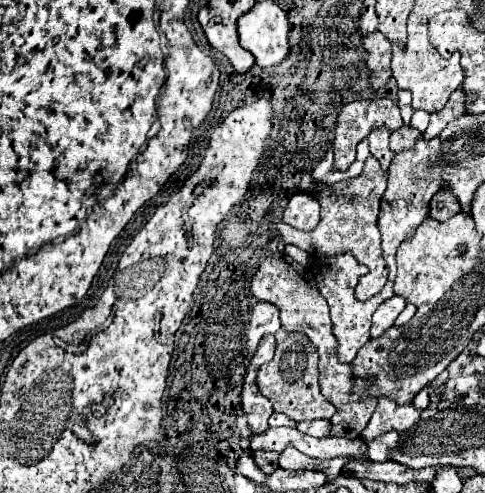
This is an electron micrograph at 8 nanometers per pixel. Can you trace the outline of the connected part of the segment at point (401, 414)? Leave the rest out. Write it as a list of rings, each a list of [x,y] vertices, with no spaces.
[[[381,397],[377,409],[373,411],[369,425],[363,431],[363,439],[375,439],[391,429],[395,429],[397,433],[407,431],[409,427],[413,427],[413,423],[417,423],[421,419],[421,411],[417,411],[413,405],[405,405],[405,407],[397,407],[397,403],[391,403],[391,399]]]

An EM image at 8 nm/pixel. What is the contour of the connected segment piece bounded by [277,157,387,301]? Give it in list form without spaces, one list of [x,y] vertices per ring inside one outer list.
[[[367,157],[365,167],[363,167],[359,177],[339,181],[335,185],[317,183],[317,181],[313,181],[309,171],[303,171],[297,191],[315,195],[319,199],[319,203],[321,203],[319,225],[309,233],[297,231],[297,229],[293,229],[283,222],[277,225],[277,231],[283,239],[283,243],[297,245],[299,249],[303,249],[311,255],[323,255],[323,257],[331,257],[337,253],[351,251],[353,257],[361,265],[367,265],[369,273],[365,277],[361,277],[359,285],[355,287],[355,299],[357,301],[371,299],[373,295],[377,295],[383,289],[383,285],[387,281],[387,267],[385,267],[385,261],[381,257],[381,237],[377,231],[377,215],[379,215],[381,195],[385,193],[385,183],[387,183],[387,171],[381,169],[377,159],[373,159],[373,157]]]

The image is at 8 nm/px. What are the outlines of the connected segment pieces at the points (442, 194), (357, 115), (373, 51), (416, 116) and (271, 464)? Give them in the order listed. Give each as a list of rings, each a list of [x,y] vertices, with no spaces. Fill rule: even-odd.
[[[439,191],[435,197],[433,197],[433,203],[431,203],[431,217],[435,221],[447,221],[451,219],[453,215],[457,215],[461,211],[457,199],[453,199],[453,195],[449,195],[449,191]]]
[[[375,99],[375,101],[353,101],[343,105],[343,109],[337,115],[337,127],[333,137],[333,153],[335,153],[334,169],[345,171],[355,161],[355,147],[361,139],[369,135],[375,127],[389,127],[391,131],[399,129],[403,125],[399,107],[391,99]]]
[[[369,33],[361,39],[361,47],[367,51],[367,69],[371,71],[369,75],[369,89],[379,91],[381,87],[387,85],[391,79],[391,43],[379,33]]]
[[[415,111],[411,119],[411,127],[417,127],[421,133],[427,129],[430,121],[430,114],[426,111]]]
[[[253,451],[253,457],[255,457],[257,467],[261,471],[265,471],[267,475],[277,469],[277,455],[279,453],[273,453],[273,451]]]

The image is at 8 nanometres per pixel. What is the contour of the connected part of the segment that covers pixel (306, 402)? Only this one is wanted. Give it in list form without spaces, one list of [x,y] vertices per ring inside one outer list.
[[[279,329],[275,333],[277,349],[275,357],[261,365],[257,371],[257,387],[263,397],[267,397],[275,411],[285,413],[293,421],[305,421],[305,419],[329,419],[333,415],[333,405],[323,399],[319,393],[319,371],[317,371],[317,349],[305,339],[301,333],[289,333],[285,329]]]

